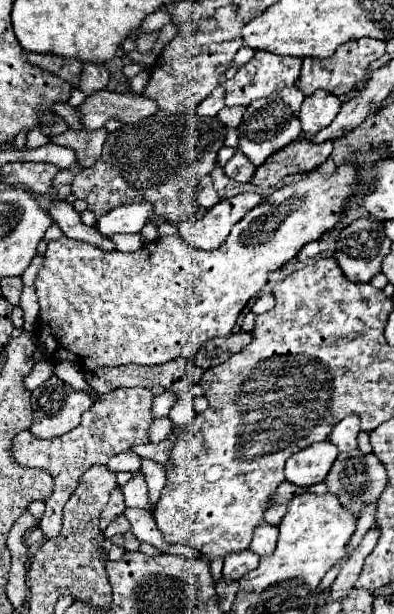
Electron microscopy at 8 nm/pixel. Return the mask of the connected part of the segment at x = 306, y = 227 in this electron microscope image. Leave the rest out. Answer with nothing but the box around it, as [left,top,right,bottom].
[34,163,356,373]

